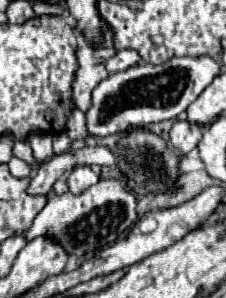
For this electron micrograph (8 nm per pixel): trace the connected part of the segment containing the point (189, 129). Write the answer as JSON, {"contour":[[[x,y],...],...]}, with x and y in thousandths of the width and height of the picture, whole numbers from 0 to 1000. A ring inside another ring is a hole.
{"contour":[[[783,403],[765,416],[765,430],[748,436],[748,470],[783,503],[827,517],[854,497],[872,497],[872,483],[889,470],[889,436],[898,430],[881,416],[836,416],[827,403]]]}

